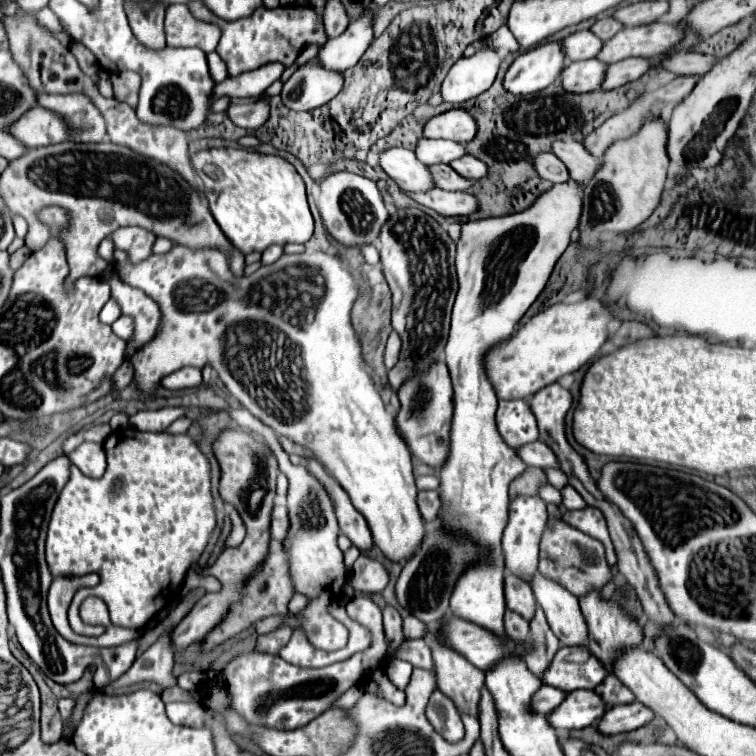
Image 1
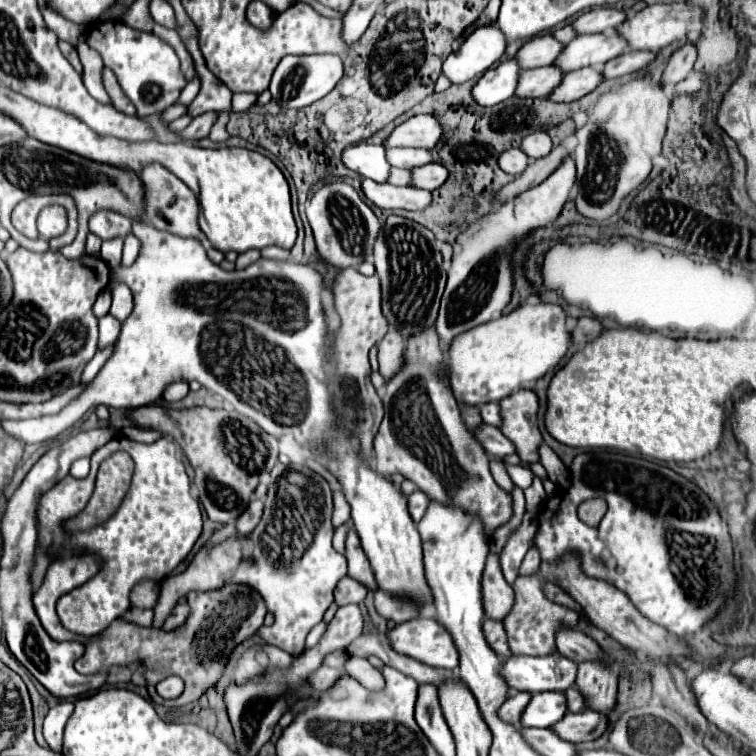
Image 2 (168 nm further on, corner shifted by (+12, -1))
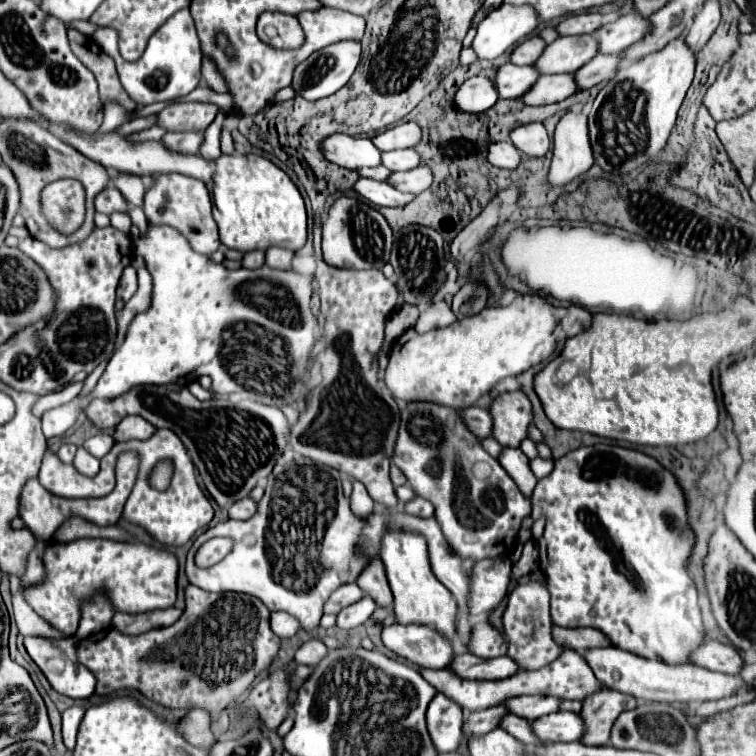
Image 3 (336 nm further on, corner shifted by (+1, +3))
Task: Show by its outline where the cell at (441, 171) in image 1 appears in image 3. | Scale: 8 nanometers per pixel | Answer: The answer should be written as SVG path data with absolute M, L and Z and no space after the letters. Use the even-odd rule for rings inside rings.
M383 165L371 167L371 169L359 169L357 173L359 173L361 177L369 177L369 179L375 179L375 181L385 181L385 179L391 175L391 171L385 169Z

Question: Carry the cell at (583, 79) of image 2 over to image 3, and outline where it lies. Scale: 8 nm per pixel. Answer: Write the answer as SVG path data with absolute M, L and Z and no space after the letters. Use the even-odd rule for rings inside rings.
M541 75L523 97L517 97L525 105L549 105L567 99L577 91L573 75Z

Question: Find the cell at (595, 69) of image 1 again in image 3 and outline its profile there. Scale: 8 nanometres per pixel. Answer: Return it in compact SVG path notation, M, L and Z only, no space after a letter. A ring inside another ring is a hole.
M505 63L493 71L491 79L499 89L499 99L513 99L523 95L535 81L539 73L535 67L519 67L513 63Z

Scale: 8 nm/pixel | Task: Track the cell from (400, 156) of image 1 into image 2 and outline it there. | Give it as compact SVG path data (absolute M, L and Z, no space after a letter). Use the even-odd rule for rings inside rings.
M360 143L360 145L348 147L342 153L342 161L348 169L352 169L372 181L378 181L378 183L388 181L390 169L392 169L392 165L388 165L386 149L382 145Z

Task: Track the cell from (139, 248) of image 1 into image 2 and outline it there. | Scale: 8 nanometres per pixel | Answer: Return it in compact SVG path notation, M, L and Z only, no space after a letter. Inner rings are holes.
M98 211L90 219L90 231L98 235L102 241L114 237L126 237L132 233L132 221L114 211Z

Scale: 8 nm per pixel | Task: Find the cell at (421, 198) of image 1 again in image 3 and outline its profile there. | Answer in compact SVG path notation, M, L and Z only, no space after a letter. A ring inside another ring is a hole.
M357 179L353 191L357 191L361 197L379 207L403 207L411 199L415 199L415 195L401 193L395 187L385 185L385 181L373 181L373 179Z

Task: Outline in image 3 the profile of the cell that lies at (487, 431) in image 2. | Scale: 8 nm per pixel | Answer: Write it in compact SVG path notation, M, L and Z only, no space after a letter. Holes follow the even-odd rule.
M467 407L461 409L459 415L463 417L463 423L467 425L467 429L471 429L471 433L475 433L475 437L483 439L483 437L491 437L491 415L487 409L483 407Z

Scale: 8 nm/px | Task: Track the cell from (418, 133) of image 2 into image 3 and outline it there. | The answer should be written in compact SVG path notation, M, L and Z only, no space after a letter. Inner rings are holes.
M401 123L391 129L385 129L383 133L371 137L373 145L381 151L393 151L393 149L407 149L419 143L419 125L417 123Z

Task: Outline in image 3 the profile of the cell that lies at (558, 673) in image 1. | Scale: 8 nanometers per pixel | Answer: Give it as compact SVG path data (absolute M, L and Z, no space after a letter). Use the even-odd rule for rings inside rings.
M471 653L455 655L455 661L447 669L455 669L459 677L471 677L471 679L507 679L513 673L519 671L519 665L511 657L495 657L495 659L481 659Z

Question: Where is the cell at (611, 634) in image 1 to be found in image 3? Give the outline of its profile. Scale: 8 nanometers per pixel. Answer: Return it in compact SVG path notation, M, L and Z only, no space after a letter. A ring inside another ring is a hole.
M601 689L585 699L583 703L583 721L587 721L587 737L583 737L583 745L607 745L613 721L621 711L635 709L635 697L623 695L611 689Z

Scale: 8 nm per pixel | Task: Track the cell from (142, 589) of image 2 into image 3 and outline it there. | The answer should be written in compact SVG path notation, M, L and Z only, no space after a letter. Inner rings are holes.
M79 539L73 543L51 541L43 553L43 567L45 567L43 579L25 591L25 601L37 615L41 615L47 623L51 623L53 627L67 635L75 635L83 605L91 601L97 593L103 593L111 601L113 609L123 613L167 609L175 603L177 597L177 557L171 551L157 549L145 543L119 543L111 539Z

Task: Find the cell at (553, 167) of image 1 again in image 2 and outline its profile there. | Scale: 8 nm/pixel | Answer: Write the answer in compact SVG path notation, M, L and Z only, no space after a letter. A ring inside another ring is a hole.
M508 149L506 153L500 155L500 169L518 177L524 173L524 169L528 167L528 155L522 149Z

